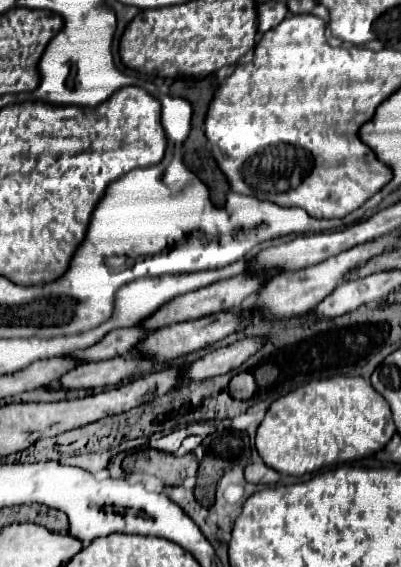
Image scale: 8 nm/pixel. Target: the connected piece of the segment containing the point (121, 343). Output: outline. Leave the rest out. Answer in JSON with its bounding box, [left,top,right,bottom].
[68,326,146,364]

